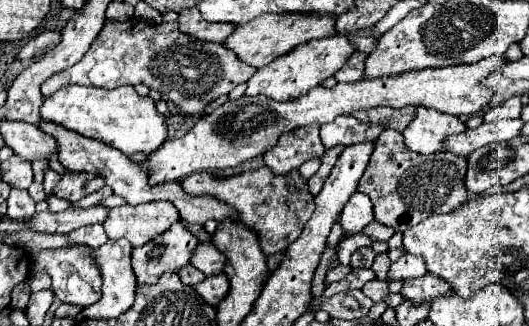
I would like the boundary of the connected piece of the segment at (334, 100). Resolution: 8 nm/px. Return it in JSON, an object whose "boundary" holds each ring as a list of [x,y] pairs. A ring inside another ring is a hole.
{"boundary":[[[489,56],[477,64],[459,64],[447,68],[425,68],[419,72],[405,72],[399,76],[387,76],[379,80],[359,80],[353,84],[337,84],[335,88],[317,86],[305,96],[277,102],[267,96],[243,96],[239,100],[227,100],[213,114],[201,118],[189,134],[177,140],[167,140],[147,158],[151,170],[151,184],[181,180],[199,170],[211,168],[231,168],[229,164],[239,166],[245,160],[265,154],[273,148],[281,134],[297,130],[305,124],[325,124],[333,122],[341,114],[353,114],[357,110],[369,110],[375,106],[403,108],[407,104],[427,106],[449,114],[477,114],[487,110],[493,92],[481,88],[481,80],[495,72],[503,64],[503,56]]]}

